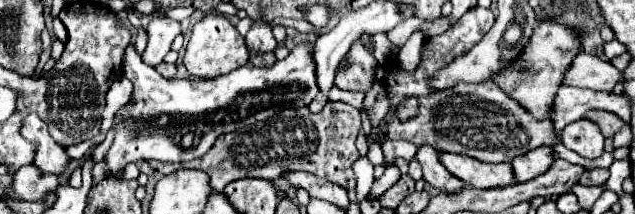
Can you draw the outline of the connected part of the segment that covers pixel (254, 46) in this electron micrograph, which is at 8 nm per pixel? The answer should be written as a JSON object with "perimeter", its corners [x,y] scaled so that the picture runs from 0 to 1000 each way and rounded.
{"perimeter":[[[403,93],[387,159],[387,215],[394,243],[428,243],[438,206],[428,168],[428,131],[416,93]]]}

